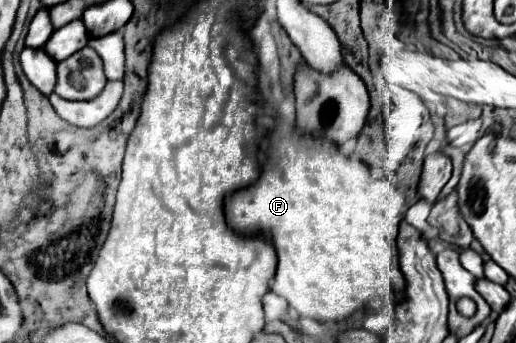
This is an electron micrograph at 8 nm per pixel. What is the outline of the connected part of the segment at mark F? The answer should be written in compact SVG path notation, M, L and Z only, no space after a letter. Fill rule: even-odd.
M275 120L275 124L269 136L271 154L259 180L225 200L225 216L233 230L245 236L261 232L273 240L277 248L277 274L271 290L283 296L299 316L317 322L347 320L373 300L381 304L393 302L391 256L399 230L397 214L401 222L415 198L387 178L371 178L369 168L357 155L347 155L340 148L327 148L327 144L319 144L319 140L303 140L295 126L283 126L279 120Z

